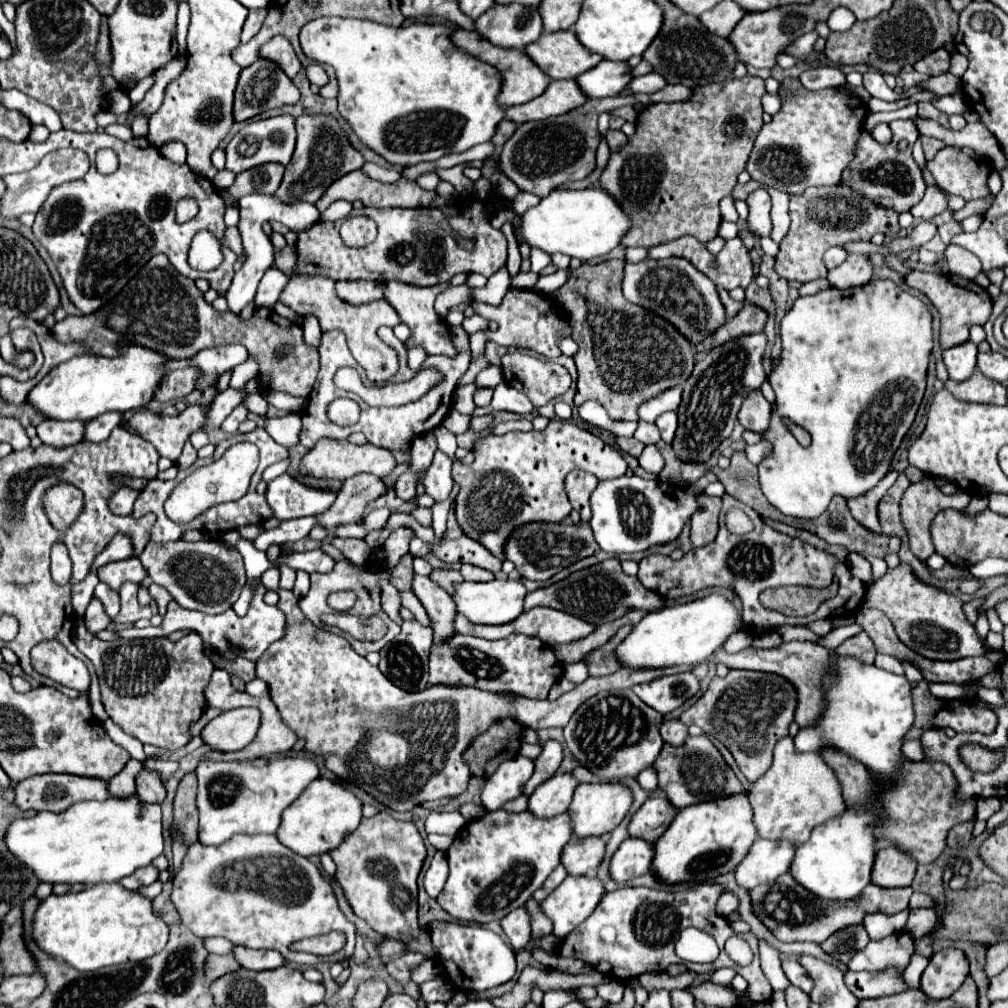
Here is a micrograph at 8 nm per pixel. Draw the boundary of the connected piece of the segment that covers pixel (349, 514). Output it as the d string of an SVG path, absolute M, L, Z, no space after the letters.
M361 473L343 481L343 487L337 493L337 499L331 505L331 509L317 515L319 525L335 529L337 525L357 523L357 519L363 515L365 505L369 501L379 499L381 495L387 495L389 489L391 485L387 481L381 481L379 477L369 473Z

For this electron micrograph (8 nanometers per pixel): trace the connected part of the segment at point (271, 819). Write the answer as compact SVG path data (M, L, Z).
M261 757L245 761L201 761L195 769L199 777L199 841L221 845L235 833L275 833L281 813L319 777L319 767L307 757Z

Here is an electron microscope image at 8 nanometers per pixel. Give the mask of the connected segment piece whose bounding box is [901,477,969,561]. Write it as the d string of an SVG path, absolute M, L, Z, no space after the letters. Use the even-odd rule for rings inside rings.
M925 477L923 481L919 483L913 483L907 487L903 499L901 499L901 517L903 517L903 523L909 531L909 545L911 545L911 551L921 559L921 561L927 561L927 557L931 557L935 553L935 547L933 547L933 541L931 541L931 521L933 517L943 511L943 509L949 509L949 507L967 507L969 503L969 495L961 489L957 489L953 495L943 495L931 477Z

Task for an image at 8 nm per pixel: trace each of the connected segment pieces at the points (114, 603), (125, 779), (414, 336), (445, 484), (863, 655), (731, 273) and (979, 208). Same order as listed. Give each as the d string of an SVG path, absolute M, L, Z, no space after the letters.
M99 583L95 587L95 597L105 605L105 611L109 617L117 617L117 613L120 611L120 598L119 594L112 590L105 583Z
M131 759L125 769L121 773L117 773L111 781L109 781L109 793L115 797L127 797L135 793L135 777L137 773L143 769L141 761Z
M385 281L383 283L385 299L397 309L401 321L411 327L411 339L407 341L407 347L423 345L429 355L433 355L433 353L441 353L441 355L447 355L447 357L455 355L455 347L453 347L453 343L447 335L445 321L433 309L433 303L435 303L437 295L443 293L447 287L449 287L447 283L441 283L437 287L409 287L407 283L395 283L395 281Z
M437 451L435 457L433 457L433 463L427 469L427 473L425 473L421 483L425 485L427 495L431 495L435 501L447 499L449 493L451 493L451 485L453 485L451 459L445 453Z
M859 633L859 635L847 639L845 643L841 643L841 645L835 649L835 653L837 653L837 655L855 655L855 657L861 659L863 663L873 663L877 651L875 651L875 647L873 647L873 641L871 641L867 635Z
M681 237L681 239L675 239L675 241L669 241L669 243L663 243L663 245L657 245L657 247L651 247L649 249L649 257L651 259L665 259L665 257L683 257L687 259L691 265L695 265L701 273L705 273L715 285L731 291L735 287L741 287L745 289L751 281L753 281L753 265L751 265L751 259L749 259L749 251L747 247L743 245L743 241L739 237L731 239L731 241L725 241L723 249L717 253L717 255L711 255L703 243L699 243L697 239L693 237Z
M989 195L987 199L981 199L981 201L969 201L969 203L965 203L963 209L953 211L953 219L963 221L969 215L983 215L987 211L987 207L991 205L991 201L993 201L993 195Z

